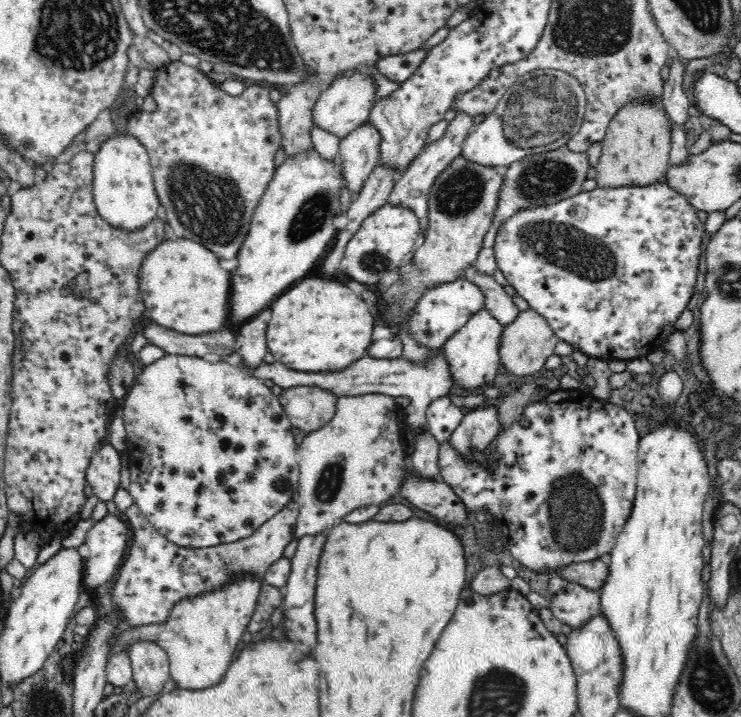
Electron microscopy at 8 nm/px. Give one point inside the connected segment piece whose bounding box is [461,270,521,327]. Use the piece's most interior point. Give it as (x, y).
(500, 304)

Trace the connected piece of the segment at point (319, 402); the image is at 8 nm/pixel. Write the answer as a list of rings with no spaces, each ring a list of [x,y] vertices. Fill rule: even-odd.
[[[290,387],[277,396],[294,427],[314,432],[332,420],[338,396],[320,388]]]

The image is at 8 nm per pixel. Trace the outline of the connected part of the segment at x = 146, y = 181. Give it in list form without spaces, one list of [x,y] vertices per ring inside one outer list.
[[[116,132],[94,153],[93,201],[109,228],[134,232],[161,215],[160,199],[155,190],[153,168],[149,160],[145,146],[126,132]]]

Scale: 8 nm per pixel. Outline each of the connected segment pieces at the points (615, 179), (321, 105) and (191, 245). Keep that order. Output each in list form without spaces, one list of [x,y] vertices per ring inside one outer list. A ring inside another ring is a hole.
[[[636,99],[615,115],[602,142],[599,161],[595,166],[599,188],[621,188],[631,185],[649,186],[664,180],[670,166],[672,121],[660,99]]]
[[[356,70],[352,75],[340,76],[318,96],[312,112],[313,125],[340,139],[366,124],[376,98],[376,81],[368,72]]]
[[[170,235],[162,240],[140,266],[138,283],[145,316],[184,335],[217,332],[228,318],[230,272],[220,268],[218,258],[208,248],[184,238],[174,242],[174,238]]]

